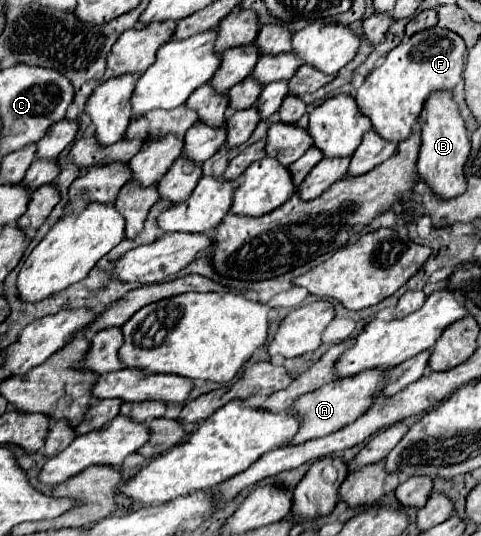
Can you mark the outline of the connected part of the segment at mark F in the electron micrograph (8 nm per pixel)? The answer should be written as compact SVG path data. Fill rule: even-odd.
M433 28L427 32L419 32L411 36L407 42L393 48L385 62L377 66L365 80L365 84L357 90L355 102L371 120L371 128L385 140L407 140L413 132L413 124L417 122L423 102L427 94L435 90L453 90L461 80L461 62L465 54L465 42L457 34L441 28Z

